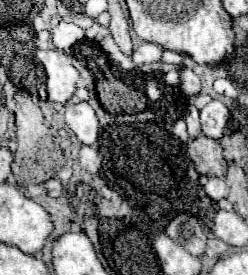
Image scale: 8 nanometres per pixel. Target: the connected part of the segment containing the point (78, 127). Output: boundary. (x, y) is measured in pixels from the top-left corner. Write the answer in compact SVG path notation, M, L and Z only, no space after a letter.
M76 103L66 107L66 123L74 131L80 143L92 145L98 141L100 125L94 109L88 103Z

